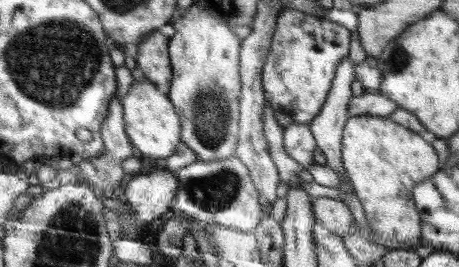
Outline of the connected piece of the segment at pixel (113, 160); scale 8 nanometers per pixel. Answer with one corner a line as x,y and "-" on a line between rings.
118,93
114,95
109,117
106,118
103,137
106,141
106,150
102,152
102,155
96,158
85,159
80,164
82,167
82,179
87,179
87,182
89,180
92,188
100,188
106,195
114,196
119,186
122,186
124,178
126,178
126,173
124,172
124,168
122,168
122,162
126,158
138,155
127,132
124,103
123,99
120,99
120,96
118,96

